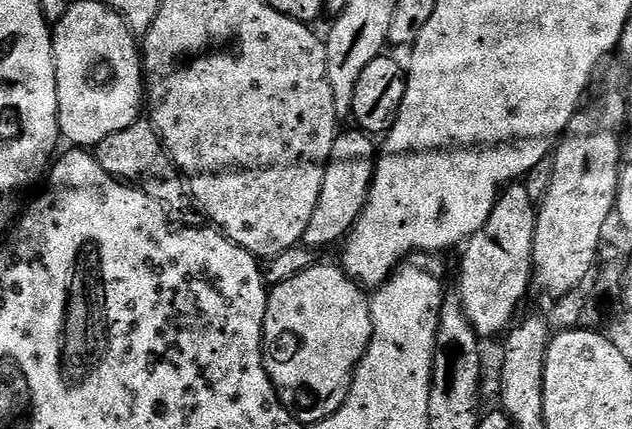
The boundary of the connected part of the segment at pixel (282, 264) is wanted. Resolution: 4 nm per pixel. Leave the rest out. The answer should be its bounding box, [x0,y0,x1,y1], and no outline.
[265,130,377,285]

